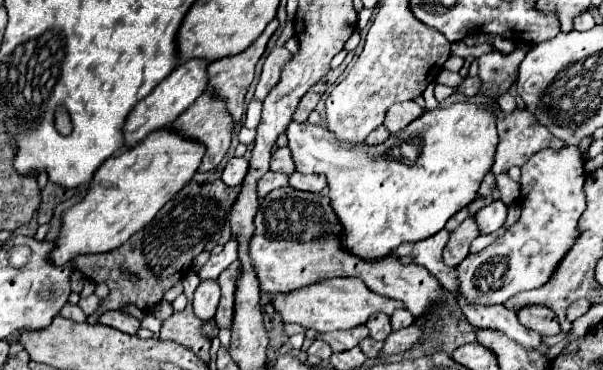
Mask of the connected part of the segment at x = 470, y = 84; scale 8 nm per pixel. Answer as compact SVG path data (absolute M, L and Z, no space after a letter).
M464 77L464 81L456 87L456 91L464 93L466 97L474 97L478 93L478 89L480 89L480 83L482 81L478 77Z

